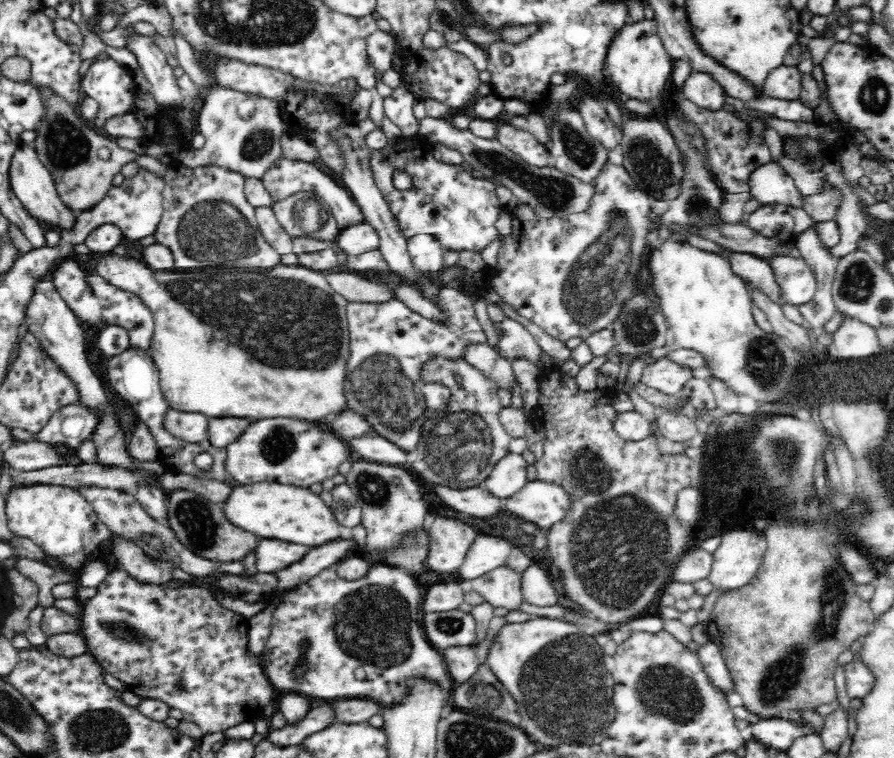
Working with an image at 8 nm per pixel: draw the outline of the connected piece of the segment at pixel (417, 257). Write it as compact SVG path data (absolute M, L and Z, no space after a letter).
M416 234L407 239L407 251L416 270L437 273L443 270L442 253L445 248L428 234Z

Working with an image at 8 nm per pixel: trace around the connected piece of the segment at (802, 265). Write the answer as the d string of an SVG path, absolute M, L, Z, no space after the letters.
M774 255L766 262L774 272L783 302L798 306L812 300L816 290L816 278L802 256Z

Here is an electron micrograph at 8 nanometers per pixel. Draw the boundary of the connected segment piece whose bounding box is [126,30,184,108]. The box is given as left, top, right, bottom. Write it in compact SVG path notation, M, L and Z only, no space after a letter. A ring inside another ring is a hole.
M134 30L126 47L136 55L139 72L152 84L150 94L159 106L182 108L184 95L178 87L177 71L172 68L166 55L153 40Z

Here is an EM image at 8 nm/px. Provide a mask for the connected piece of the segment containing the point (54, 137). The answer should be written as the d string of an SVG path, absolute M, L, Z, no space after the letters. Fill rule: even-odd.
M40 86L39 90L46 105L46 112L40 127L35 131L37 138L33 144L34 150L44 167L51 173L55 181L55 190L63 204L72 211L91 210L106 196L114 177L121 172L122 167L144 155L121 148L101 131L90 130L84 124L85 120L78 112L78 107L72 108L49 86Z

